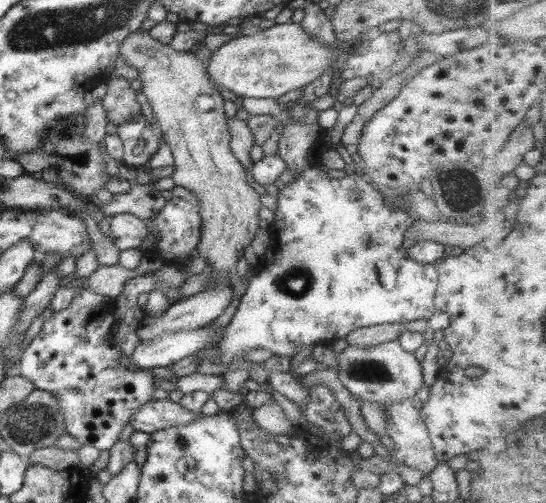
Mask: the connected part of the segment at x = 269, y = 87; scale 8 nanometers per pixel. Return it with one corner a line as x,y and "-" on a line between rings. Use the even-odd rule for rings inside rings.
287,21
224,42
212,50
205,68
212,83
225,87
236,96
276,100
280,95
301,89
320,78
338,59
338,48
345,50
342,44
331,49
330,45
310,37
299,23

